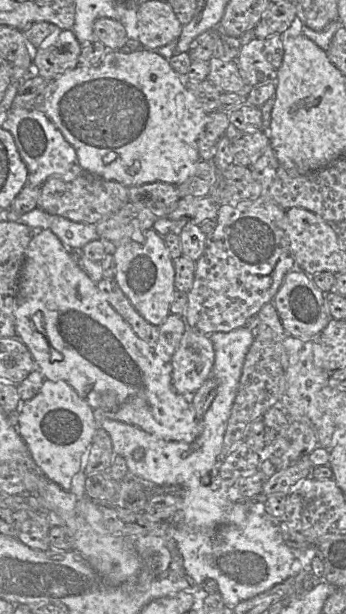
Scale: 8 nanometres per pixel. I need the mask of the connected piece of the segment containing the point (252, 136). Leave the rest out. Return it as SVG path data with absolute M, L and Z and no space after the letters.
M262 129L237 133L232 139L234 165L249 167L269 144L268 132Z

